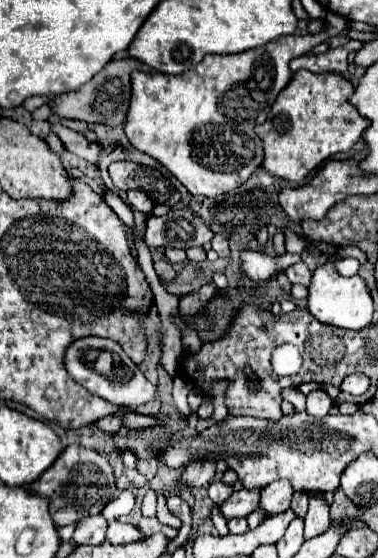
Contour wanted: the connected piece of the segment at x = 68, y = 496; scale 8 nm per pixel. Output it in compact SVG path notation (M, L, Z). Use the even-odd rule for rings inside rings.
M80 444L68 446L60 460L56 460L44 476L40 476L32 486L28 486L32 494L44 496L50 502L50 512L56 528L74 524L84 516L96 516L104 510L104 506L116 498L116 480L112 476L112 468L104 456L100 456L92 448L84 448Z

